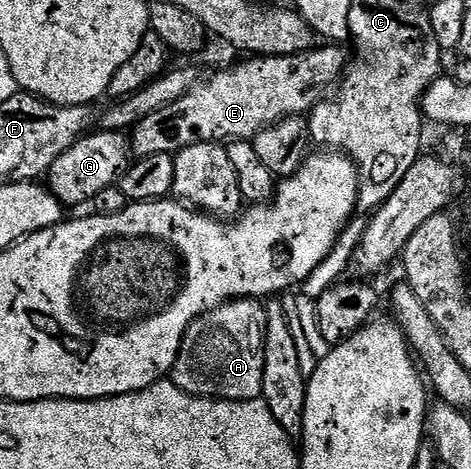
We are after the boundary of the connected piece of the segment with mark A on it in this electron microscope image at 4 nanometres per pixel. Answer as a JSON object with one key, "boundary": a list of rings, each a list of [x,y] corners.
{"boundary":[[[238,298],[196,318],[184,334],[171,382],[198,398],[254,400],[262,392],[266,309],[255,298]]]}

